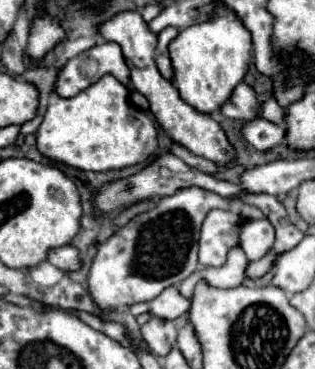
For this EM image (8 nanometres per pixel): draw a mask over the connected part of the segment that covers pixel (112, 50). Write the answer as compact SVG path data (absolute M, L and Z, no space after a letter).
M103 42L91 50L73 56L59 70L55 80L55 92L61 98L71 98L97 82L103 74L113 74L119 82L129 84L129 68L123 60L121 48L113 42Z

